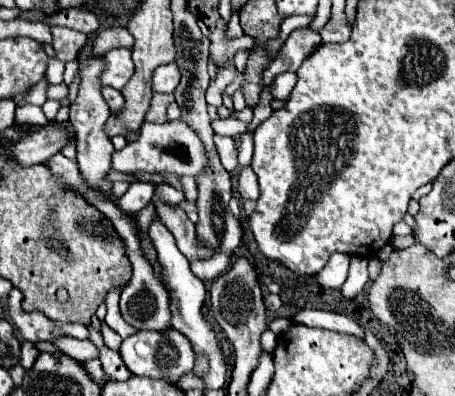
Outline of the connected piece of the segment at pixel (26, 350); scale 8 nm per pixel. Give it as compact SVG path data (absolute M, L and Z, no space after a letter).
M25 341L25 343L21 345L21 365L23 365L25 369L29 369L29 367L35 363L37 353L39 353L39 349L35 347L35 343Z

